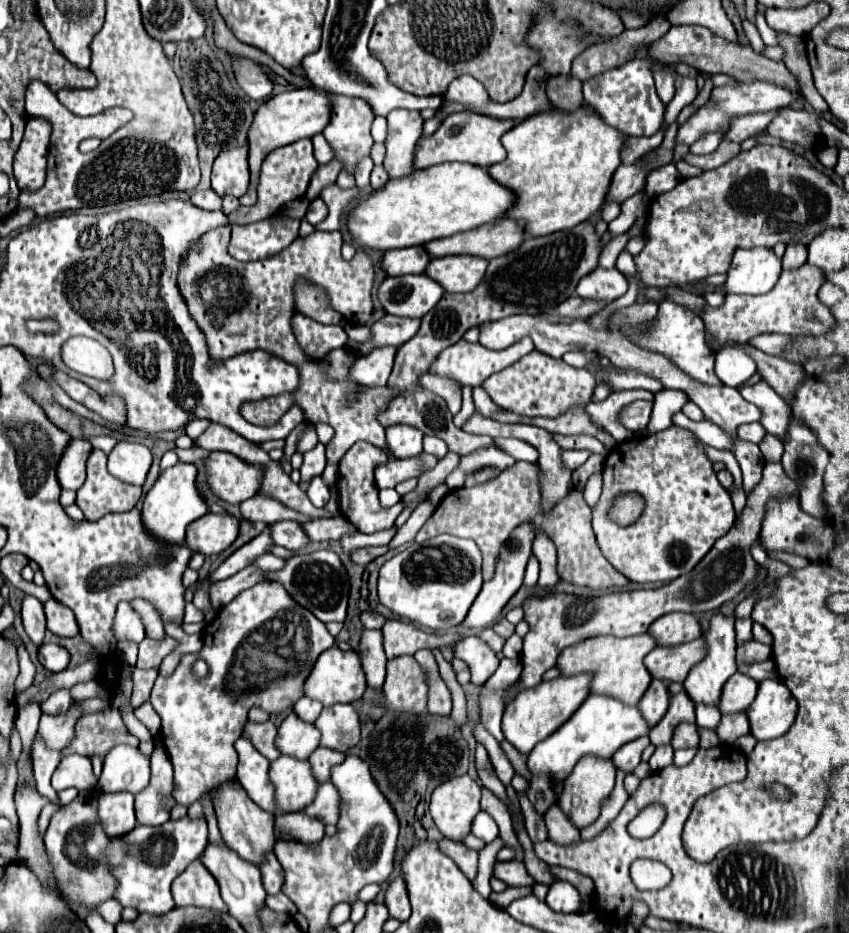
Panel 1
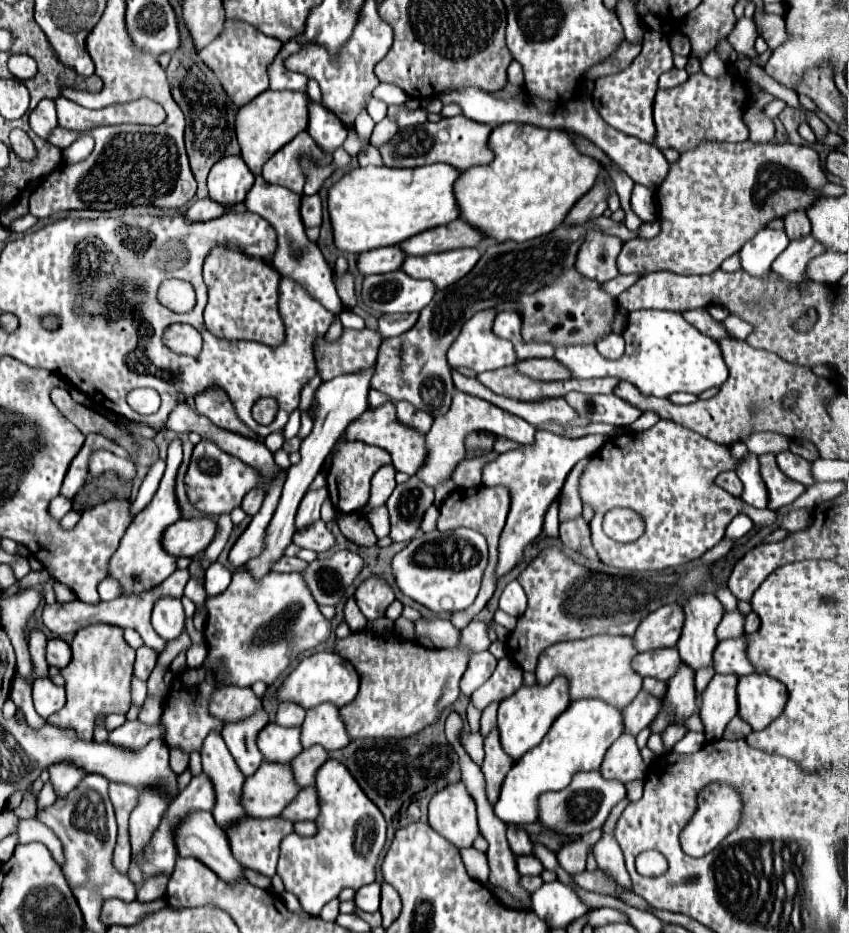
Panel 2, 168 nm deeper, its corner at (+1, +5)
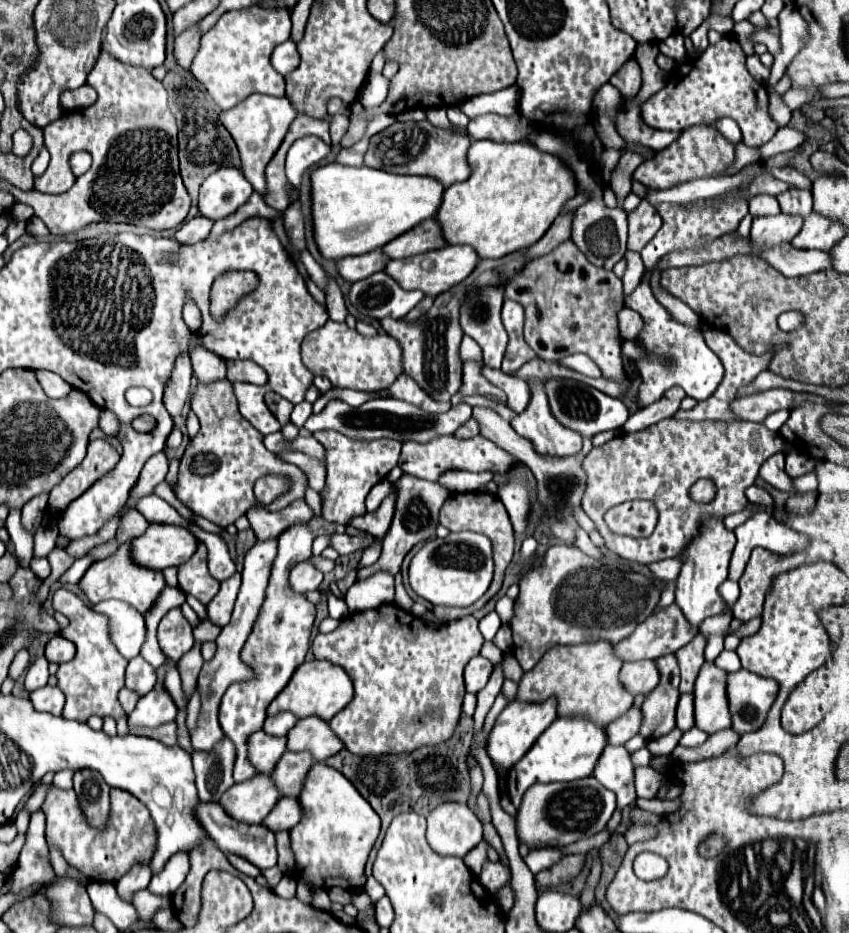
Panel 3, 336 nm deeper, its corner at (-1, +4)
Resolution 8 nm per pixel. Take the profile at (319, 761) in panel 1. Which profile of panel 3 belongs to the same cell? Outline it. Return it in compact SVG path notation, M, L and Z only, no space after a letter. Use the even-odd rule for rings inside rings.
M285 752L279 758L279 762L275 764L273 772L271 772L273 784L277 786L277 790L283 796L299 794L311 764L313 764L311 754L305 754L305 752L297 752L297 754L295 752Z

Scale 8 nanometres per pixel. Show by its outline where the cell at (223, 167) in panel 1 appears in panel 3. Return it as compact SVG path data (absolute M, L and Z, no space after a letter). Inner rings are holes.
M223 166L215 170L199 190L199 214L209 220L223 220L237 212L253 192L239 168Z

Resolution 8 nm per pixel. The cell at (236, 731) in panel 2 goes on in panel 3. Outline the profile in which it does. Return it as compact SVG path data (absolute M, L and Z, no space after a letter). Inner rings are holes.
M295 524L279 536L277 558L273 560L269 586L265 590L265 602L241 650L241 660L253 670L255 676L251 680L233 682L221 700L221 708L219 708L221 728L229 738L233 738L233 744L237 746L237 760L235 760L235 770L233 770L235 782L245 782L257 774L255 768L247 760L247 736L263 728L267 706L285 688L291 674L297 670L297 666L303 664L305 654L309 650L309 636L311 636L311 628L315 620L315 606L305 596L291 590L289 570L297 562L311 558L313 538L315 536L311 534L307 524Z

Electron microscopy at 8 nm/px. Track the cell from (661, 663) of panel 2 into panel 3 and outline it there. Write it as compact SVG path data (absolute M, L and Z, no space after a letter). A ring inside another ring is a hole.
M639 660L627 662L621 668L621 686L629 690L633 696L649 694L659 684L659 670L653 660Z

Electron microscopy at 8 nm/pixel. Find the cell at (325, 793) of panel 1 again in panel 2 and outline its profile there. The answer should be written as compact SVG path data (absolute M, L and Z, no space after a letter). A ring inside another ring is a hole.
M305 787L299 791L295 801L287 805L287 809L281 813L281 817L289 821L315 821L319 815L319 795L315 787Z

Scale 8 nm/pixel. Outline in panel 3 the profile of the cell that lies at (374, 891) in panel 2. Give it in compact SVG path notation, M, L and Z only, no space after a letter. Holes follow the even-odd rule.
M369 876L369 878L367 878L367 882L365 882L365 886L363 886L363 888L365 888L365 892L371 896L371 900L373 900L373 902L377 902L379 898L383 898L383 896L385 896L383 886L381 886L373 876Z

